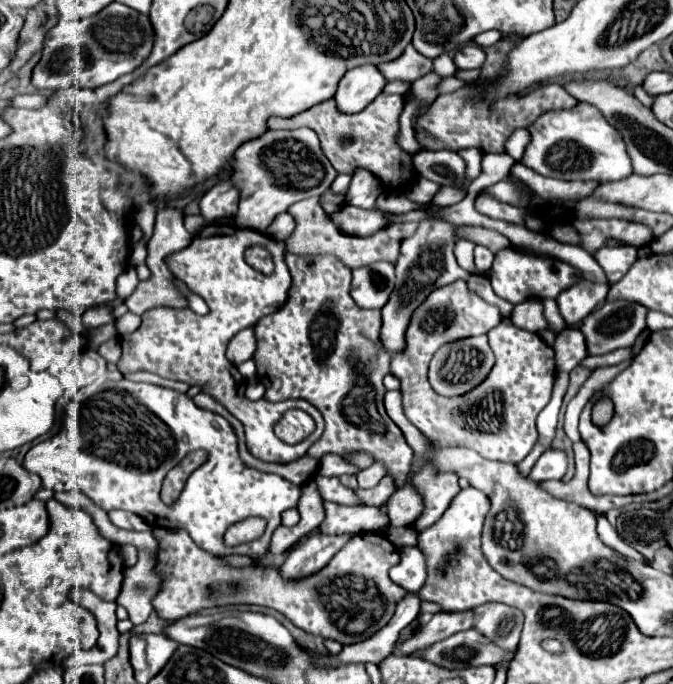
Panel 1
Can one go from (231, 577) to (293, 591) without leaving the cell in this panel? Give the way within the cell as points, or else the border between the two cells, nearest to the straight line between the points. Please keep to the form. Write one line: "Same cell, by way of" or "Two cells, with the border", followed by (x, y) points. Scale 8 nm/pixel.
Same cell, by way of (262, 586)

